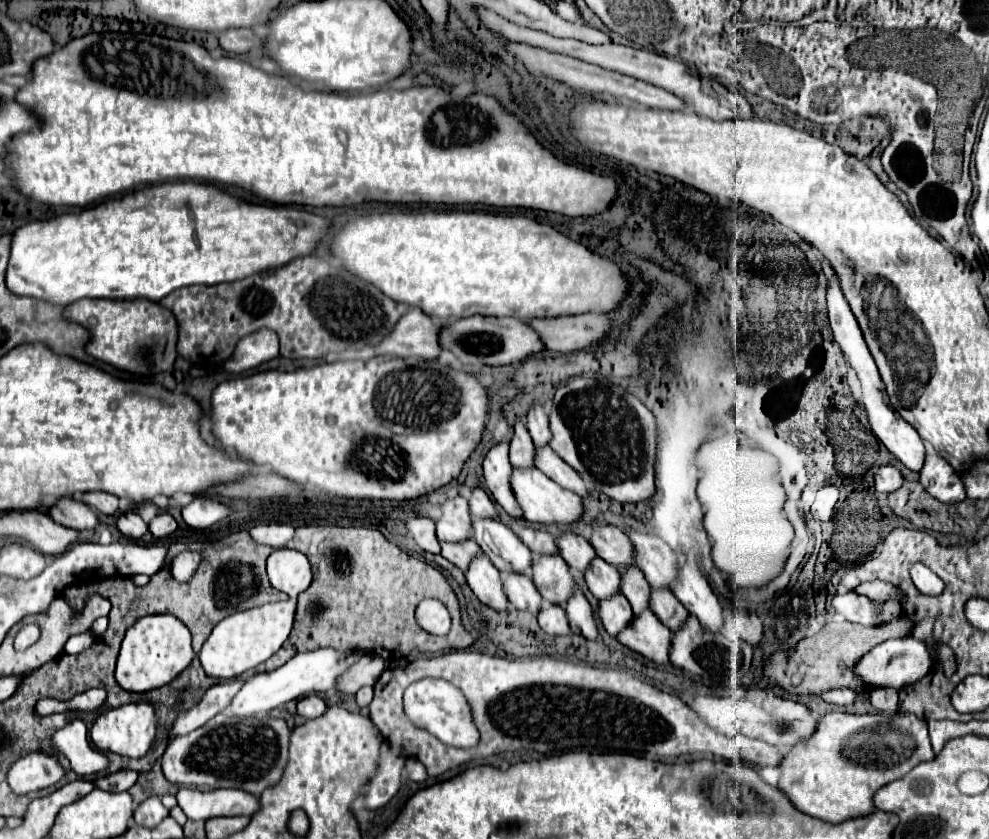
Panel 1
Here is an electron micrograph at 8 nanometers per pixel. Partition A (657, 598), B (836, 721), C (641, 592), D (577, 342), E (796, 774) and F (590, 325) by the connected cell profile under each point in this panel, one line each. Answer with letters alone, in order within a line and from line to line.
A
B E
C
D F

